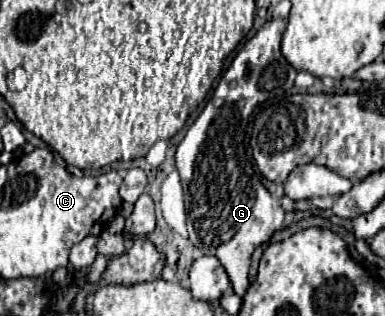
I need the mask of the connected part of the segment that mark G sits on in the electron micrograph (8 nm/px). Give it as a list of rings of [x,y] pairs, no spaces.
[[[277,17],[269,19],[245,45],[237,51],[233,63],[221,77],[213,97],[207,101],[203,113],[195,119],[195,123],[189,127],[187,135],[177,147],[175,161],[177,171],[181,175],[181,185],[185,189],[185,207],[187,207],[187,231],[189,239],[195,247],[199,247],[205,255],[215,255],[221,265],[225,267],[231,285],[239,297],[245,295],[249,287],[249,261],[255,247],[269,241],[271,235],[285,225],[285,211],[281,209],[279,201],[271,197],[271,193],[261,183],[261,173],[257,171],[253,159],[247,155],[243,139],[245,139],[245,127],[249,123],[249,115],[253,109],[275,95],[285,95],[293,87],[297,71],[287,63],[287,59],[281,53],[281,33],[285,31],[287,21]]]

